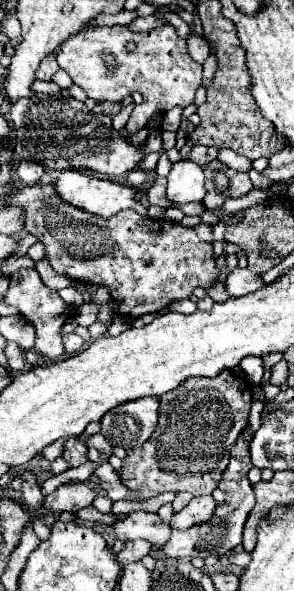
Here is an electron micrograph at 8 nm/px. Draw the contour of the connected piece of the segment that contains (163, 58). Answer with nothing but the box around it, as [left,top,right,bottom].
[57,25,203,135]

